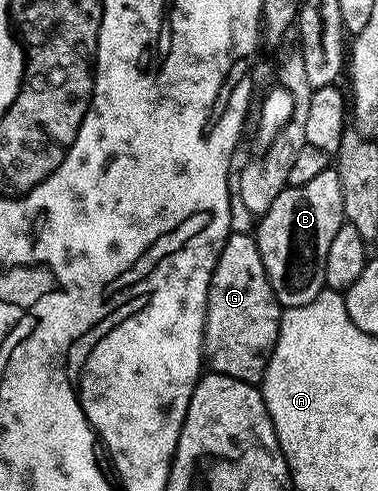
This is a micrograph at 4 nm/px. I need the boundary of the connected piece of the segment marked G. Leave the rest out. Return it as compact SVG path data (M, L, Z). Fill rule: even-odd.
M230 231L225 239L223 250L215 262L215 270L211 274L211 282L207 290L207 306L205 307L205 343L203 360L212 371L227 374L231 378L239 378L248 384L260 385L267 370L267 362L275 350L275 342L281 325L281 303L271 290L271 282L267 278L267 270L263 266L263 258L259 254L256 239L250 233Z

